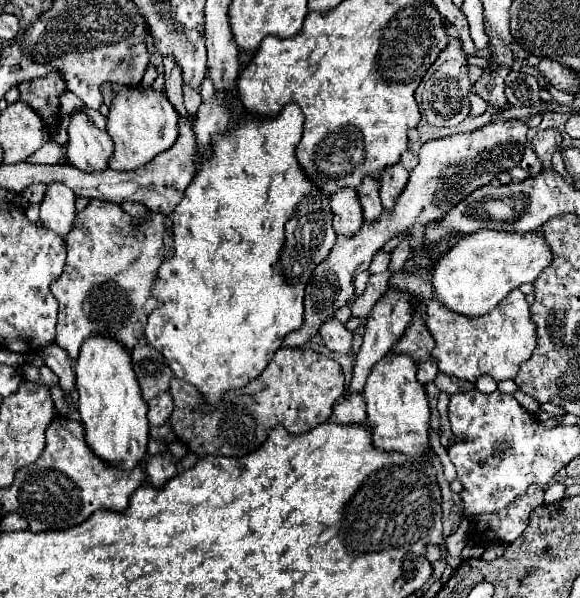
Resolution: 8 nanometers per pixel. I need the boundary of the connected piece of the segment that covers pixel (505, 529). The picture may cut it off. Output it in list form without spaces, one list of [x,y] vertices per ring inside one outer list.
[[[529,485],[527,491],[511,501],[505,509],[491,515],[479,515],[475,519],[477,537],[483,541],[501,543],[515,541],[525,531],[531,511],[543,505],[543,493],[545,491],[539,485]]]

